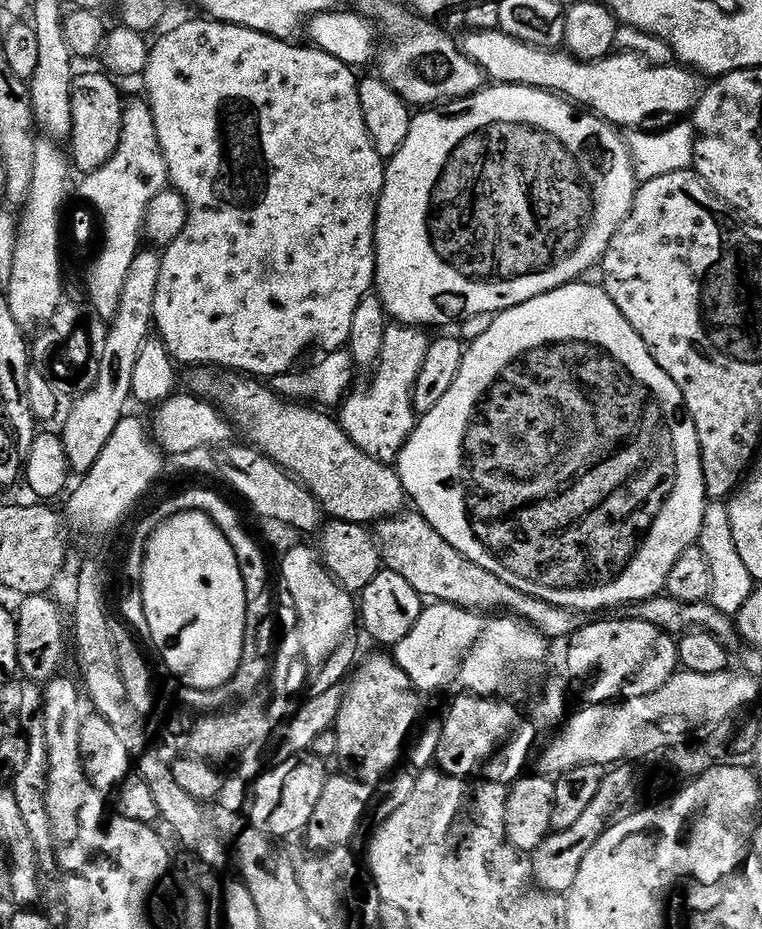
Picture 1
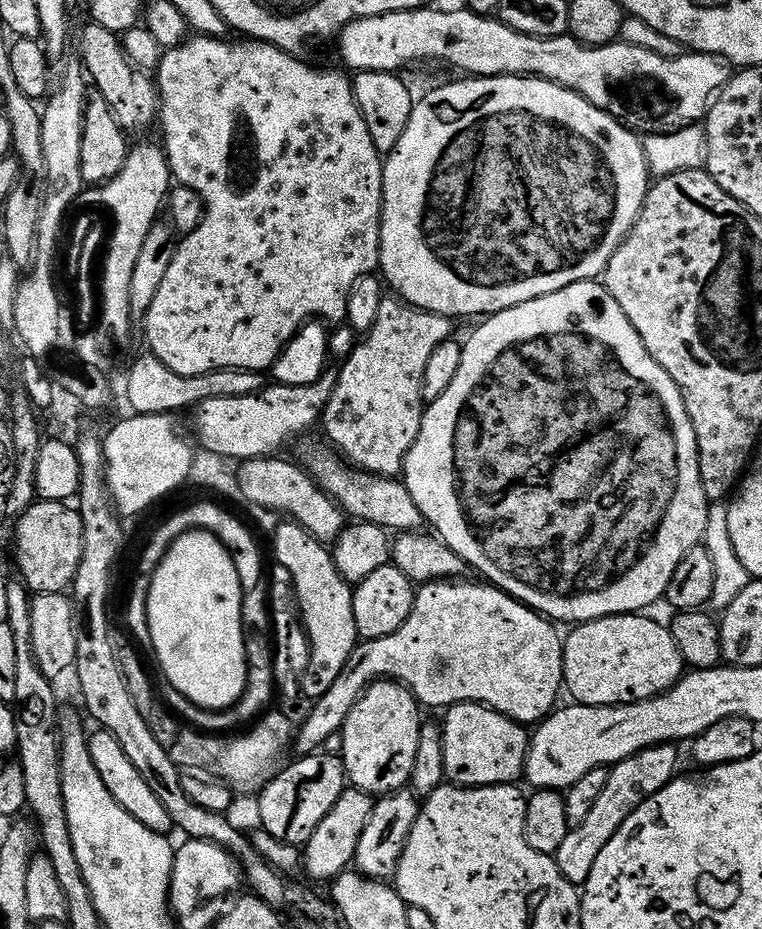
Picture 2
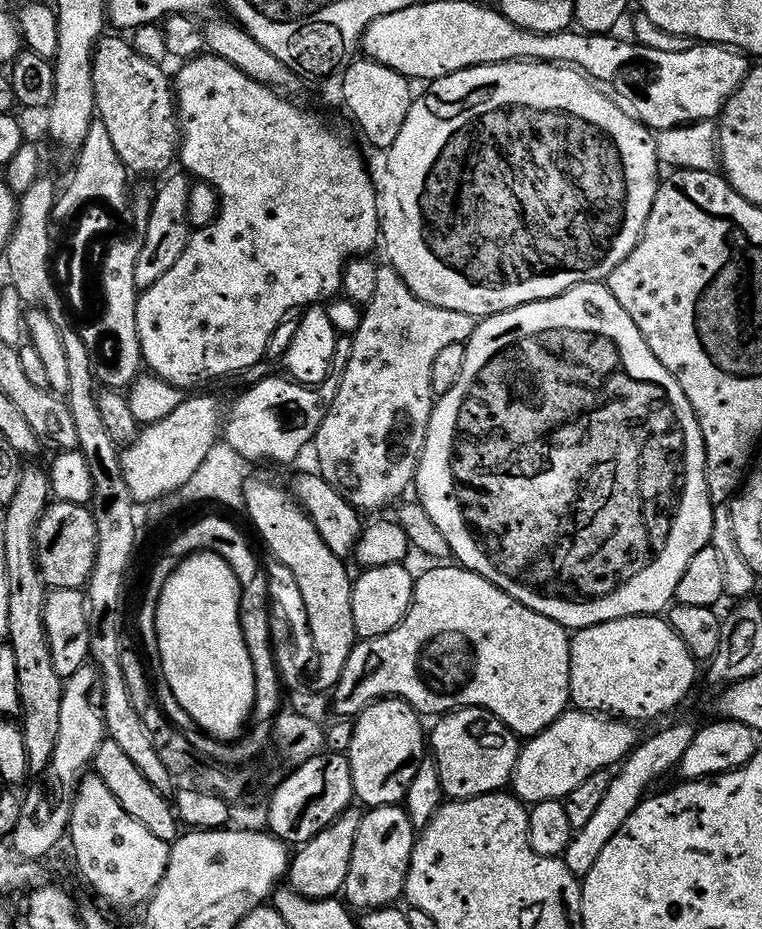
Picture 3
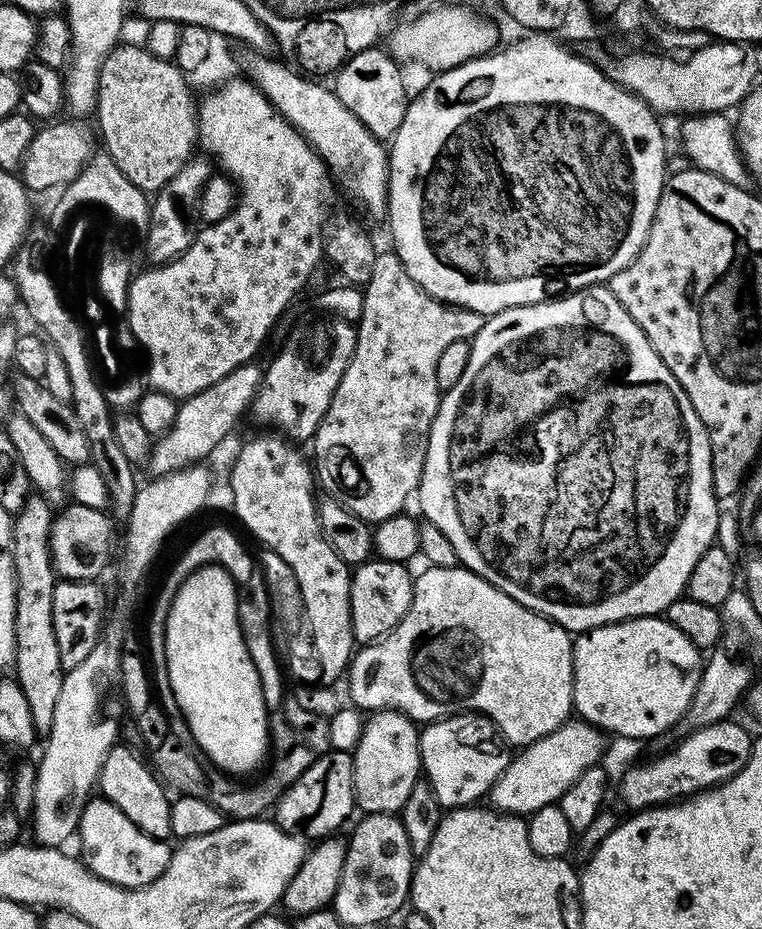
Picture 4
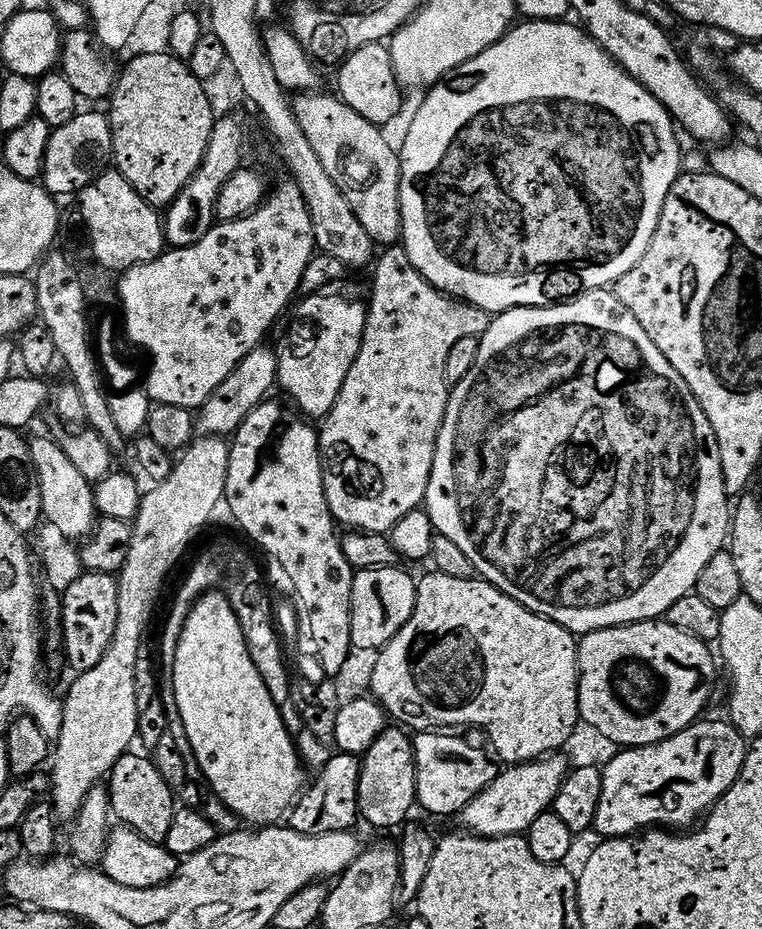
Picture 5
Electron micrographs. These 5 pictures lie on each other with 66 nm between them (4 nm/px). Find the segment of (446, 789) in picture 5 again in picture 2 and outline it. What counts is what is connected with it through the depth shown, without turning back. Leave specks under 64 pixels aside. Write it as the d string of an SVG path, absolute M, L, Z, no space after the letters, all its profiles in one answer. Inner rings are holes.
M475 700L449 704L444 714L440 730L442 762L445 777L451 783L466 788L477 788L479 784L507 784L523 773L530 739L525 725Z

